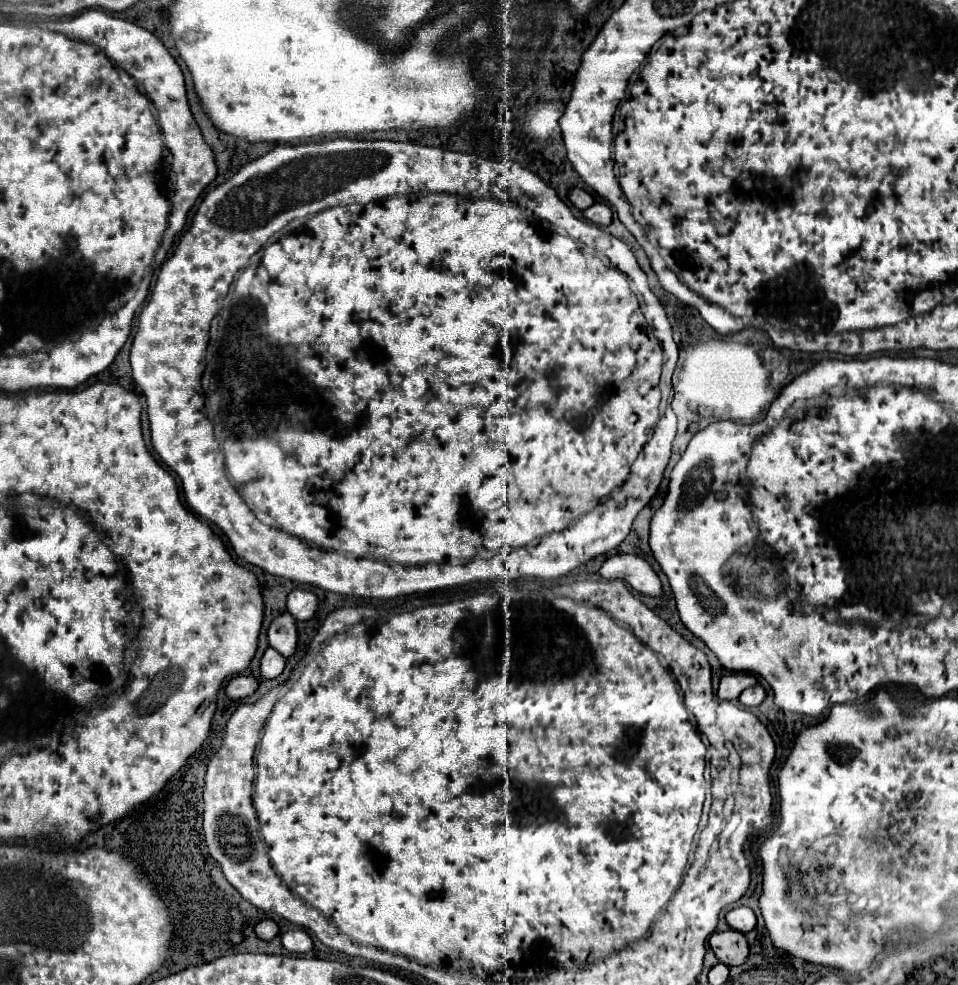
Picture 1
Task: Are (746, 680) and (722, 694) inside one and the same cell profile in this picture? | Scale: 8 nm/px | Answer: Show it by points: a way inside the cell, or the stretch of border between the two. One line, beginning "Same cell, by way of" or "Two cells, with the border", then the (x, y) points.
Same cell, by way of (734, 690)

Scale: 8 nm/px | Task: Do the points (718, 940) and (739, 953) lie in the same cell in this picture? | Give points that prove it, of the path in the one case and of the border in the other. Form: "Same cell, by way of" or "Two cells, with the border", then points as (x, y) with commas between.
Same cell, by way of (727, 949)

